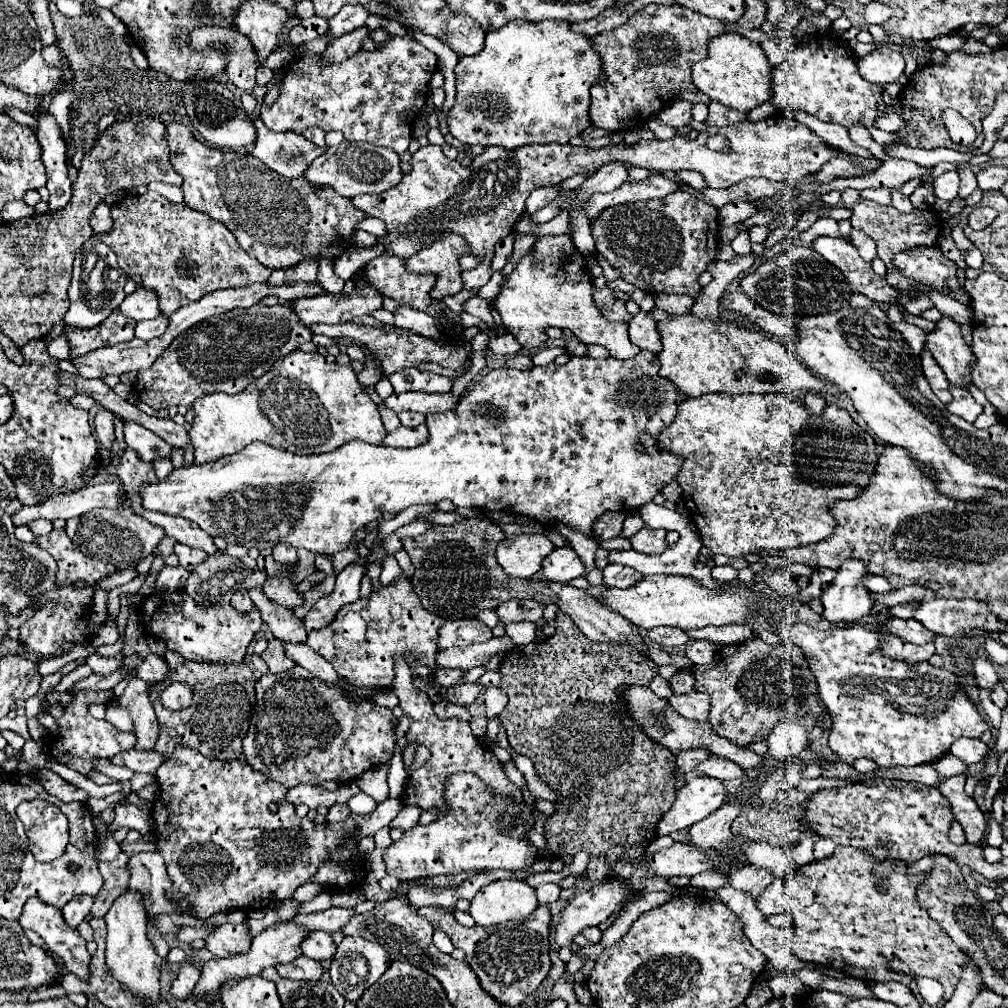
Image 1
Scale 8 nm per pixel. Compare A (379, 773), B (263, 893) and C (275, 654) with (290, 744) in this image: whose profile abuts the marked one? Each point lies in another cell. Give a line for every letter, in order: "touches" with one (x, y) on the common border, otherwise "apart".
A: touches (369, 769)
B: touches (266, 775)
C: touches (283, 671)

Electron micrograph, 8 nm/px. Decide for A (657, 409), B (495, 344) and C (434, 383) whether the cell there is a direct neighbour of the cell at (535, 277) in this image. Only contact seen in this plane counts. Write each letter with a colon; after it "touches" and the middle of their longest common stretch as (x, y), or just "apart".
A: touches (622, 358)
B: touches (516, 339)
C: apart

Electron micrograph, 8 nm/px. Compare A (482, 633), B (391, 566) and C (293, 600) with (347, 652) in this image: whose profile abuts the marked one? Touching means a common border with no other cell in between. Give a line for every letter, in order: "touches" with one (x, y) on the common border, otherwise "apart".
A: touches (438, 635)
B: touches (392, 582)
C: apart

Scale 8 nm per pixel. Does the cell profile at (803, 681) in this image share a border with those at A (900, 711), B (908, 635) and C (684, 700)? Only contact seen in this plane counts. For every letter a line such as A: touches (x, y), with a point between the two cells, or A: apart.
A: touches (800, 648)
B: apart
C: touches (709, 701)

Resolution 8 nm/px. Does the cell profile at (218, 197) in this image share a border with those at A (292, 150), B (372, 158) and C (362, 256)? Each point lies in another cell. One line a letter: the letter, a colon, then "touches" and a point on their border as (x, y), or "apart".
A: touches (274, 170)
B: touches (324, 188)
C: touches (343, 251)

